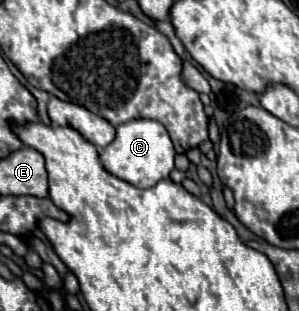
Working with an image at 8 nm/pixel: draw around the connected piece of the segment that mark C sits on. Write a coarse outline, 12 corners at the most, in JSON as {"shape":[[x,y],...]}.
{"shape":[[130,120],[102,150],[102,166],[136,188],[175,168],[156,120]]}

